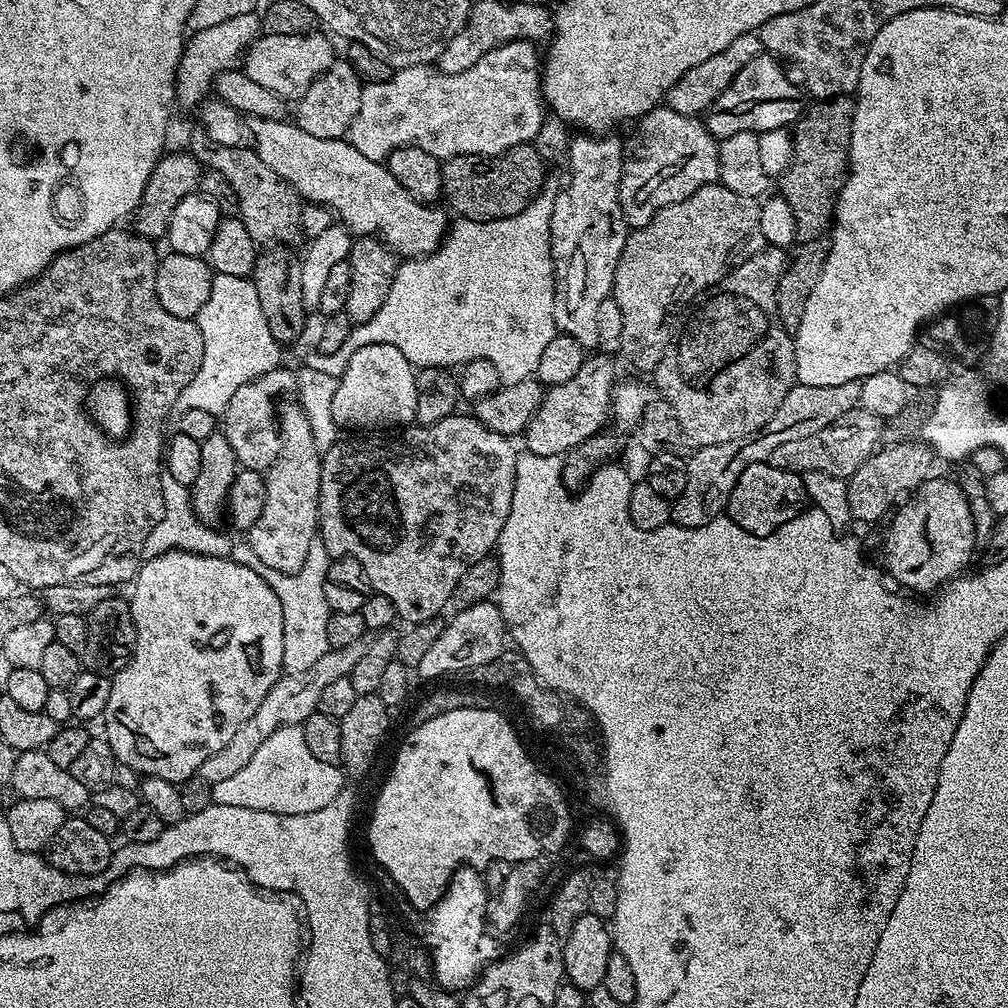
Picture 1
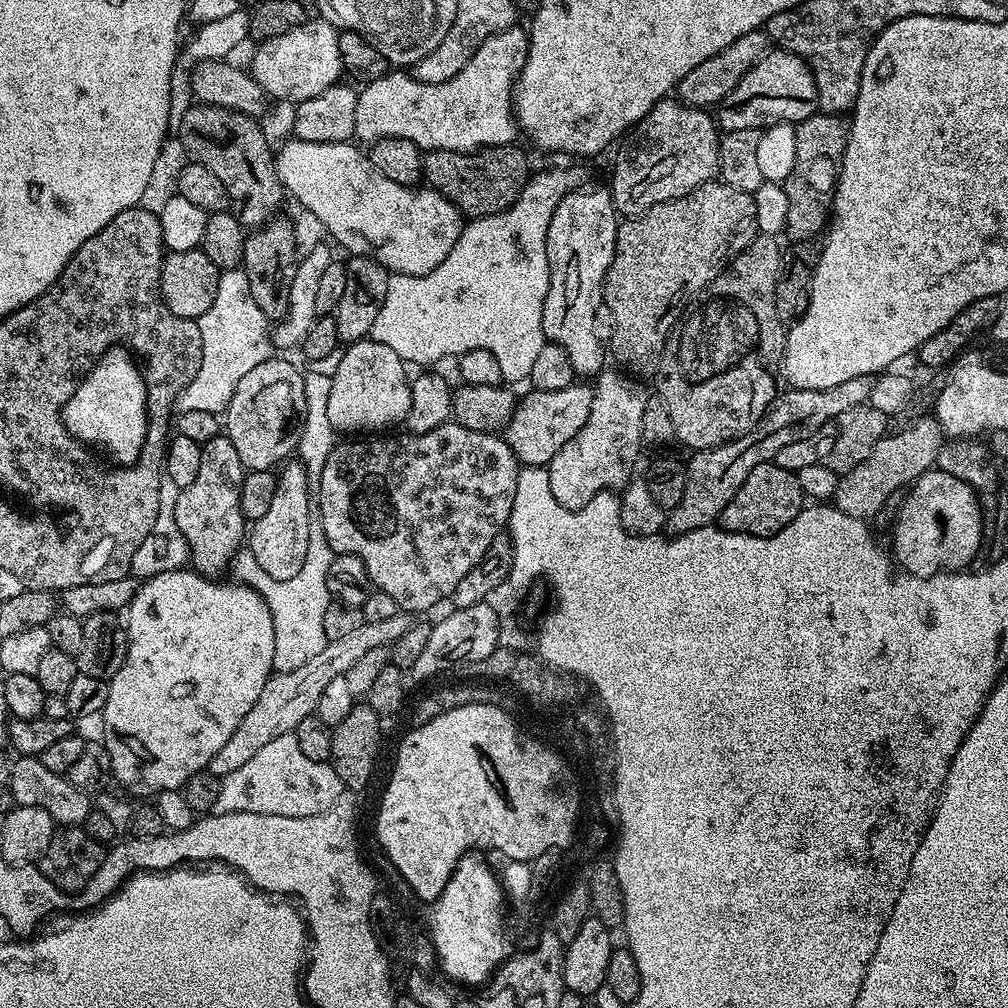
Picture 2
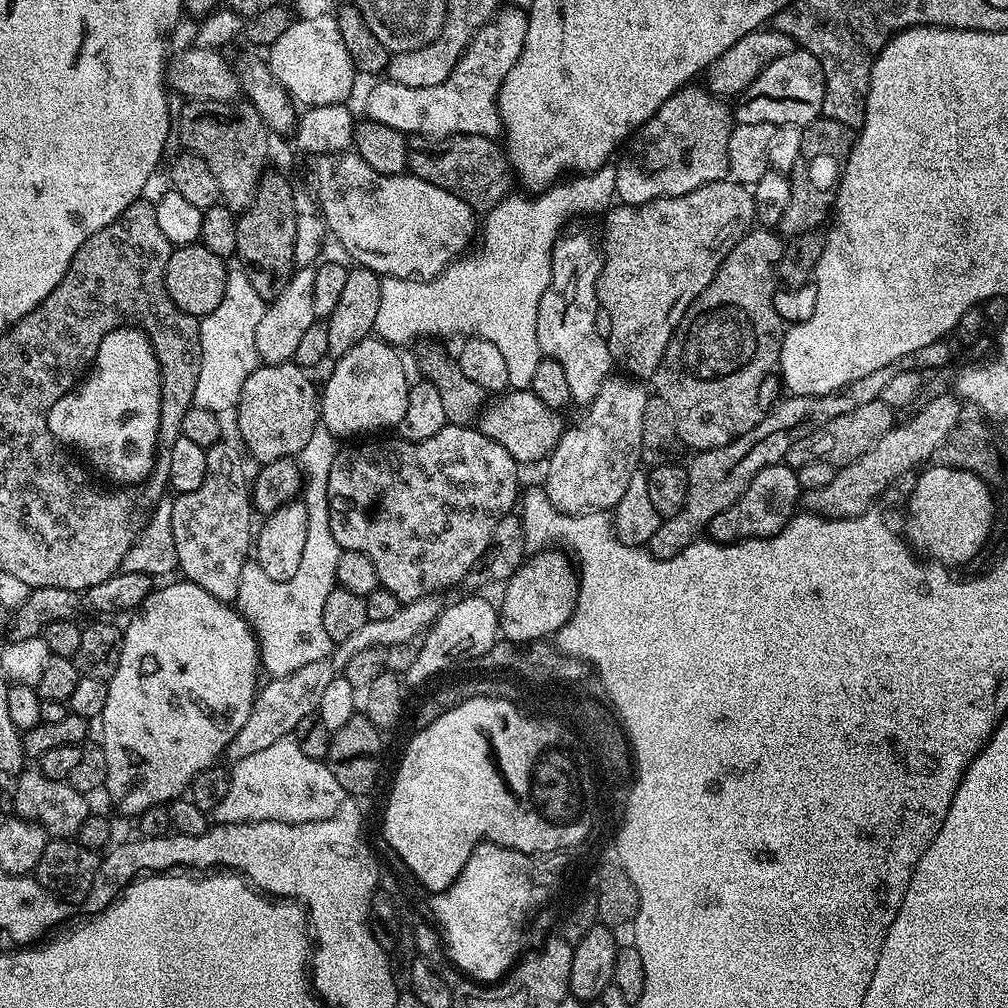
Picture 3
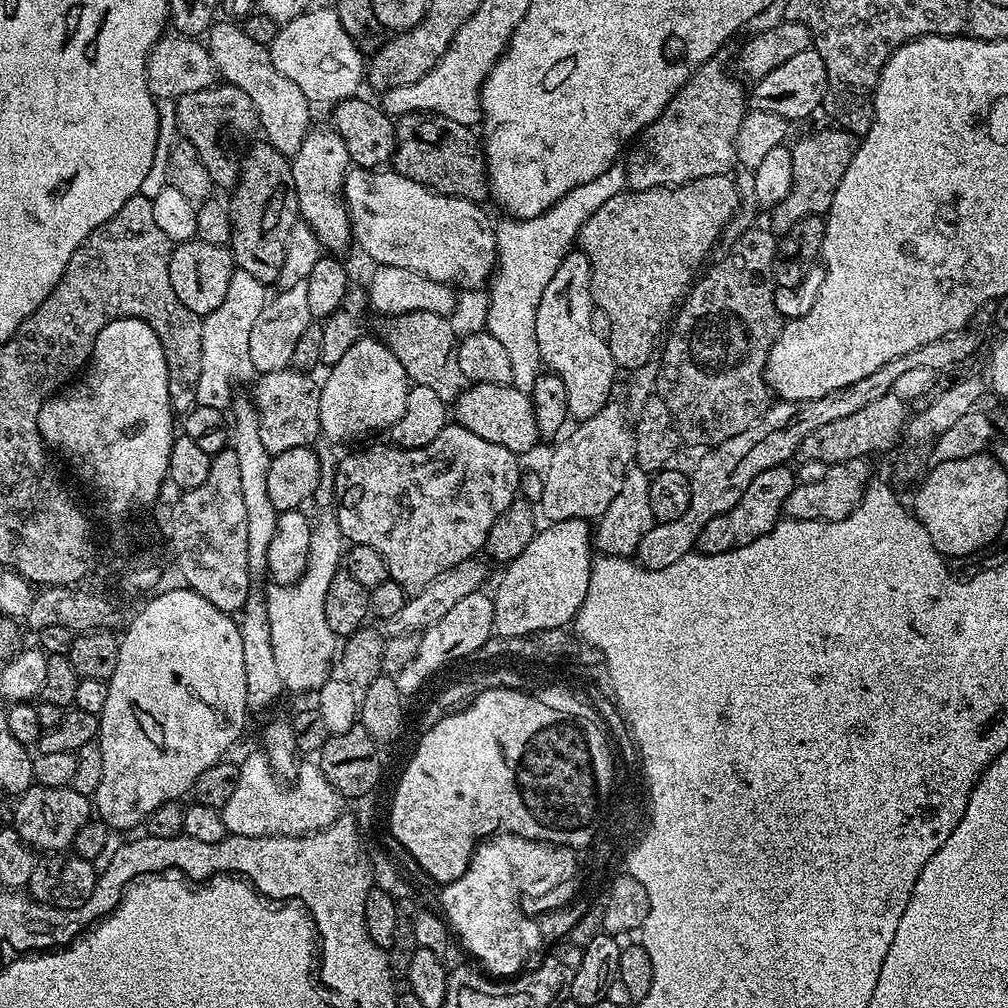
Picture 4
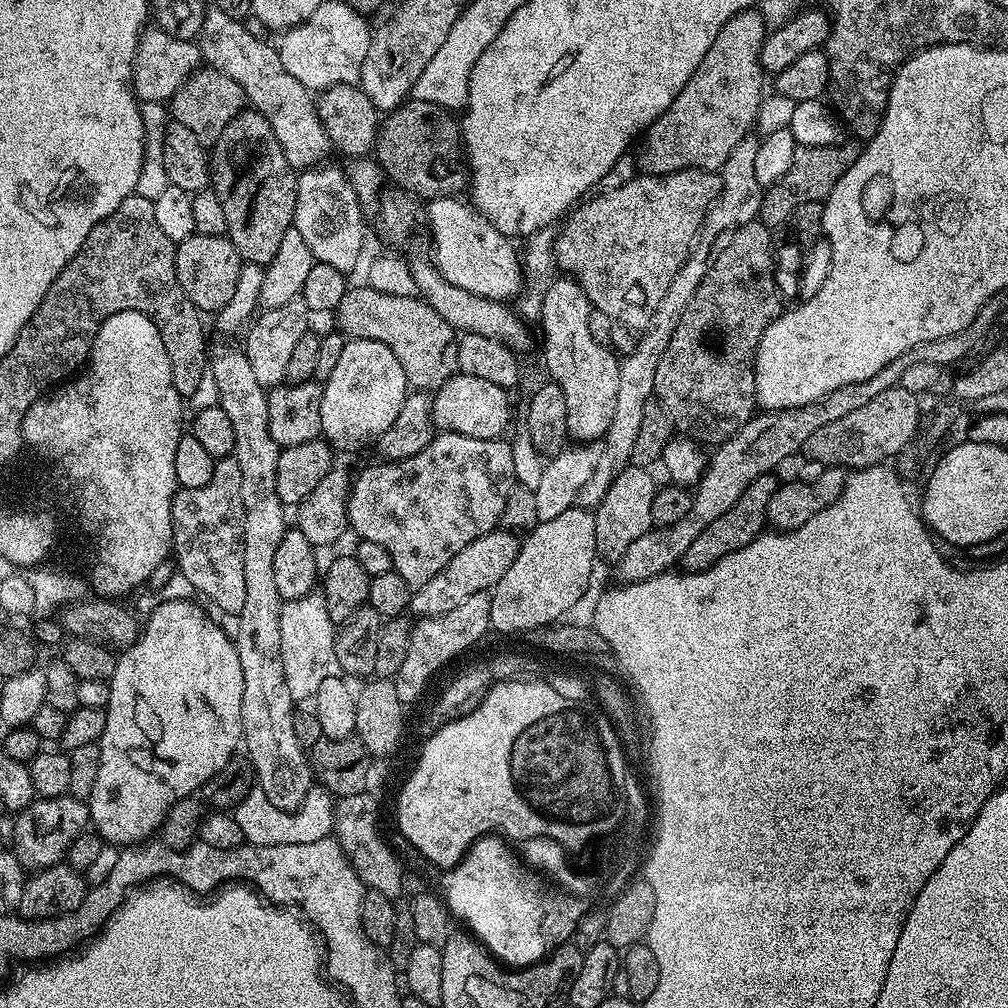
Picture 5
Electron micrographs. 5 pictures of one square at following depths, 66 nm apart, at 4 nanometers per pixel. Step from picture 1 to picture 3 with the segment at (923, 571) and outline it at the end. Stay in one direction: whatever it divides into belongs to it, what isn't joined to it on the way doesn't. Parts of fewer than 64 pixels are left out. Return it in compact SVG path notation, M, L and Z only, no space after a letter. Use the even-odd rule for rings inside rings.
M937 462L925 467L916 477L916 485L906 507L906 536L911 547L929 561L945 566L968 559L979 548L980 541L993 535L996 500L992 495L994 492L989 484L970 470L954 469Z

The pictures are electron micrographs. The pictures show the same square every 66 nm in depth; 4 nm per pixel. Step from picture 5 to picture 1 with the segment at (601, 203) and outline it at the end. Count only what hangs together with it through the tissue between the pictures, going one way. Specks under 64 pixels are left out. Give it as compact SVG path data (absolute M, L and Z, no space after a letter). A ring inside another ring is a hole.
M717 182L702 186L690 194L690 198L682 198L682 202L674 202L658 210L646 226L629 231L626 246L622 246L618 266L612 275L611 299L616 300L622 312L622 334L618 348L638 371L655 373L662 354L670 347L674 336L672 319L681 315L685 305L695 301L708 285L717 284L740 261L765 247L759 221L760 206L759 199L736 194Z

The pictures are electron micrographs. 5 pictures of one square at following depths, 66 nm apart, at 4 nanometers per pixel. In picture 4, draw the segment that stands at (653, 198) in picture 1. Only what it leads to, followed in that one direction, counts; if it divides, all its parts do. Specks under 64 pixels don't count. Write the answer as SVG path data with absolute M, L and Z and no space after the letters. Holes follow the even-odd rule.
M713 58L707 60L684 83L682 90L674 94L674 98L666 106L666 110L662 110L660 117L653 124L648 125L635 143L627 149L623 166L626 170L628 188L631 191L671 188L677 184L688 184L692 180L701 180L707 176L723 176L729 171L728 167L737 159L736 139L746 113L746 88L743 88L745 85L739 79L737 80L724 69L720 58Z

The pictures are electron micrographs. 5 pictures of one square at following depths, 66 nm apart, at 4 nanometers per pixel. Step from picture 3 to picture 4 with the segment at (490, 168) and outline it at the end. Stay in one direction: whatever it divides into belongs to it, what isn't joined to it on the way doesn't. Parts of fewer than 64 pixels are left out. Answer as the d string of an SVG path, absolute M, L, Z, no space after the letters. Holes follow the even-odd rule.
M411 112L395 121L396 149L390 164L400 176L410 178L422 186L439 192L442 196L457 196L477 202L487 201L490 196L488 186L488 162L484 159L484 146L479 135L471 127L454 122L454 118L435 116L433 112Z

